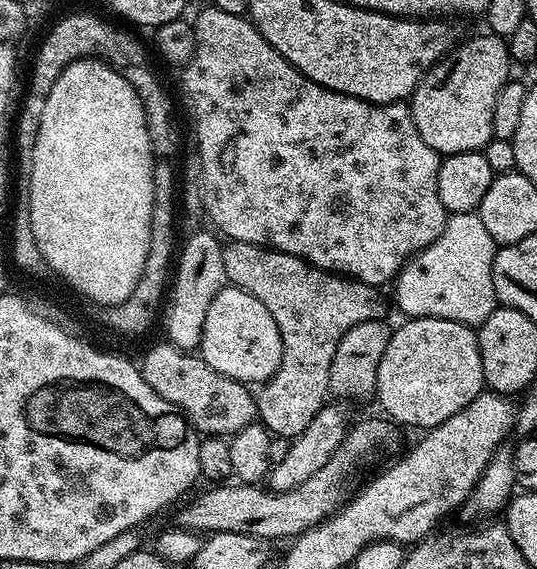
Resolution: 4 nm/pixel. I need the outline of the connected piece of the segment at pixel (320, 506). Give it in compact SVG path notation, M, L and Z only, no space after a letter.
M382 416L366 418L355 426L353 423L347 429L344 441L336 448L332 460L328 460L328 464L324 464L324 468L320 468L316 476L308 476L304 484L291 490L277 492L258 484L218 484L213 487L215 490L200 495L195 502L190 502L184 507L176 519L177 525L183 530L196 530L207 535L244 532L271 540L286 537L289 539L306 530L312 530L343 505L342 493L346 490L346 481L349 480L350 473L357 468L358 462L364 461L373 450L388 445L394 438L394 429L395 423Z

